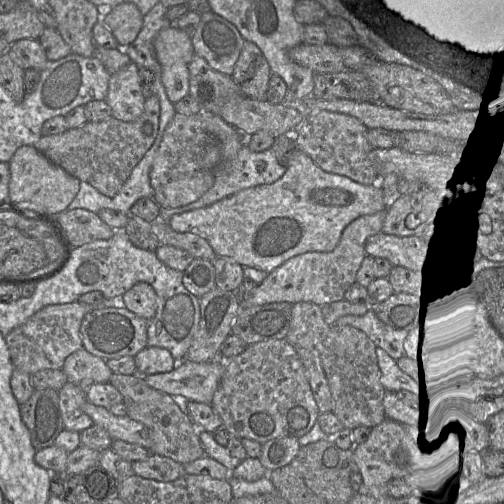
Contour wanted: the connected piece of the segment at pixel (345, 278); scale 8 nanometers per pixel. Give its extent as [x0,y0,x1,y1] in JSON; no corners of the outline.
[241,209,386,308]

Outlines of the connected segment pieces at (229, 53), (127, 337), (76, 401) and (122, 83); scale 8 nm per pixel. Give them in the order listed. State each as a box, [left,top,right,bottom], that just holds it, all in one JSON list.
[[191,11,245,76],[81,307,148,361],[58,381,94,433],[105,63,144,122]]

